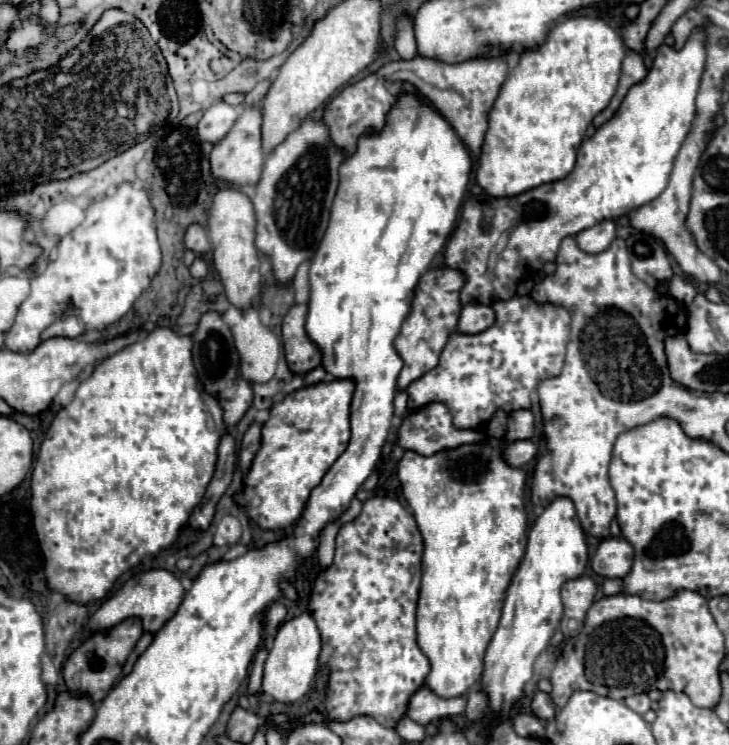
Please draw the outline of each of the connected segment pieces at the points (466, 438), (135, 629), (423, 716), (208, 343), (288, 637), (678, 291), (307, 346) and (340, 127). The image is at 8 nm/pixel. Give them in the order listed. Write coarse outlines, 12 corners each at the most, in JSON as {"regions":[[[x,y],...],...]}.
{"regions":[[[441,403],[411,411],[399,445],[435,455],[485,443],[485,433],[455,429]],[[129,617],[65,663],[67,691],[99,703],[141,637]],[[427,687],[411,699],[407,717],[419,725],[461,715],[465,697],[441,699]],[[205,313],[193,365],[229,433],[253,401],[231,329]],[[309,613],[279,627],[263,693],[297,703],[313,691],[321,637]],[[669,279],[669,295],[689,305],[693,301],[695,287],[689,279]],[[305,303],[281,325],[285,361],[295,375],[321,365],[305,335]],[[383,77],[347,85],[325,109],[331,139],[355,153],[379,133],[395,95]]]}

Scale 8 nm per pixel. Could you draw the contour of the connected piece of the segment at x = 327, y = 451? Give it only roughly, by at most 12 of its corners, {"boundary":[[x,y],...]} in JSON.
{"boundary":[[353,381],[271,407],[233,497],[287,529],[349,443]]}

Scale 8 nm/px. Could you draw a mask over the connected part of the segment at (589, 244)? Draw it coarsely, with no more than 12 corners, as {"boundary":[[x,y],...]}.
{"boundary":[[601,221],[575,235],[585,253],[601,253],[615,237],[615,223]]}

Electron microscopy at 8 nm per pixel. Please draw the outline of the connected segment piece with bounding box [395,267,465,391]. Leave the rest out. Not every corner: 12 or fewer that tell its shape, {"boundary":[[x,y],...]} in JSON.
{"boundary":[[421,275],[395,339],[397,389],[439,363],[459,319],[465,277]]}

